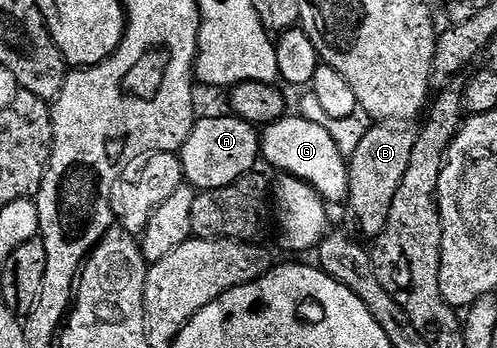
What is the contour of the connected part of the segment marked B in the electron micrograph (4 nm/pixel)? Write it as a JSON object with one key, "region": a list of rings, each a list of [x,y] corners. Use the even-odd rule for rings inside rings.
{"region":[[[378,123],[373,127],[375,129],[367,128],[363,132],[360,147],[356,147],[347,162],[349,185],[344,200],[345,228],[360,239],[375,239],[384,232],[396,189],[408,170],[415,138],[406,127],[395,127],[390,123]]]}

